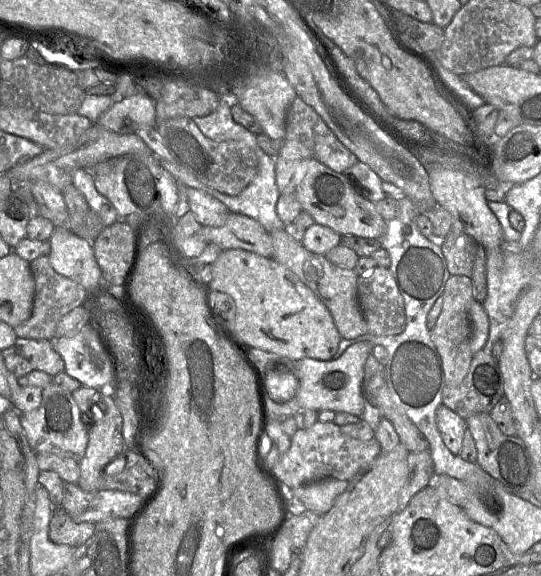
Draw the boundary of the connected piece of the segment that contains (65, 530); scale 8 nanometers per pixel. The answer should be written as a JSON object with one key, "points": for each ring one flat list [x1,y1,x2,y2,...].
{"points":[[55,508,49,523,48,536,55,544,66,544,77,548,91,538,95,523,76,523,62,508]]}

